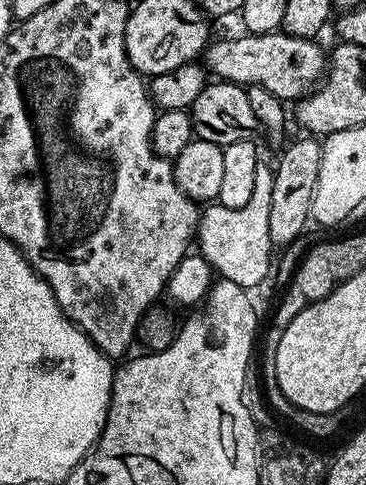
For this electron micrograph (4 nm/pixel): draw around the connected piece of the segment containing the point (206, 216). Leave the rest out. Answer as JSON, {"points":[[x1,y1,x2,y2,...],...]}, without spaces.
{"points":[[259,164,256,168,256,188,252,188,252,196,244,208,210,204,201,211,196,231,196,250,218,278,255,288,269,276,272,243,268,232,268,211,272,208,273,184,274,166]]}

